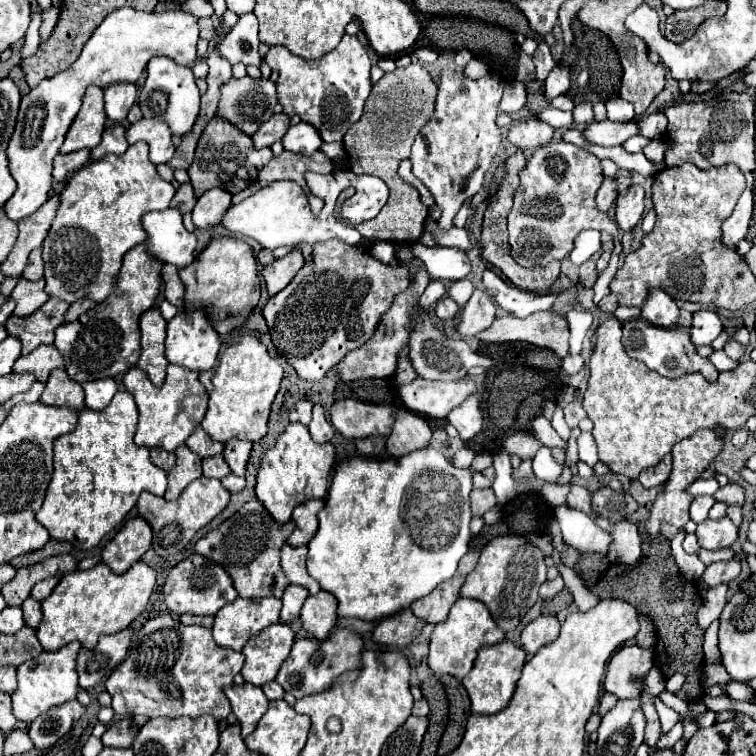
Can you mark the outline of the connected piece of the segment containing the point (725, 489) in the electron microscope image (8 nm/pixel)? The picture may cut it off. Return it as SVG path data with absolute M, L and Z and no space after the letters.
M728 482L726 486L722 486L716 494L714 494L714 498L718 500L718 502L724 502L724 504L732 504L732 506L744 506L744 500L746 500L746 490L740 486L740 484L736 484L736 482Z

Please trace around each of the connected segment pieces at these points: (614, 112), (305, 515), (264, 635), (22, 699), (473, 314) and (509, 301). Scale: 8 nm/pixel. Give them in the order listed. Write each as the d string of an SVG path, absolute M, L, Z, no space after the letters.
M612 98L612 100L608 100L606 108L608 108L608 120L624 122L624 120L632 120L634 118L634 108L624 98Z
M308 500L302 506L296 506L292 518L296 522L296 530L288 538L288 546L298 548L306 546L308 540L318 530L318 512L324 508L324 500Z
M272 624L250 638L242 654L246 656L242 676L246 682L262 686L276 678L282 662L294 644L294 632L288 624Z
M70 642L68 646L56 652L44 652L38 658L32 658L18 668L18 690L12 694L12 710L20 722L30 724L50 708L76 700L76 694L80 690L76 674L78 652L80 652L80 642Z
M474 290L472 298L462 310L460 324L456 330L462 336L476 336L492 324L494 312L496 312L496 302L492 300L492 296L488 296L484 290Z
M488 268L482 274L482 284L494 298L498 298L500 308L504 308L506 312L510 312L518 318L524 318L524 316L538 312L538 310L550 310L554 300L558 298L558 294L536 296L536 294L528 294L524 290L518 290L516 286L508 284L506 280L502 280L496 272L492 272Z

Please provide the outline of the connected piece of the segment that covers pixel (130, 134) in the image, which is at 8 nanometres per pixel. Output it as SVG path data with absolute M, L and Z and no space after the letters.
M142 118L128 128L126 138L128 138L128 144L136 144L140 140L146 142L150 146L150 162L156 166L168 164L170 158L174 156L170 130L162 122L148 122L146 118Z

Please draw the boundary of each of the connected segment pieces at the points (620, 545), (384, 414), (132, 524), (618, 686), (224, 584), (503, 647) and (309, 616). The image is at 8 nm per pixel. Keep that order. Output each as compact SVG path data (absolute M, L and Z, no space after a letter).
M596 518L594 522L603 530L612 532L614 540L608 552L611 563L635 564L642 555L642 537L636 524L622 520L616 524L604 518Z
M360 400L334 402L330 410L334 428L344 438L374 438L390 436L394 424L394 406L370 404Z
M130 518L122 530L104 546L102 560L112 572L126 572L144 552L150 550L152 528L144 518Z
M638 644L622 646L608 662L604 690L618 698L632 698L632 694L640 694L628 692L628 682L636 682L642 674L646 674L654 666L654 656L654 650L640 648Z
M192 554L180 564L176 564L168 572L166 582L164 582L164 602L168 606L168 612L174 616L182 616L182 614L214 616L222 606L234 602L236 598L238 594L232 586L232 580L224 572L224 568L198 554Z
M502 640L494 646L482 646L478 650L478 656L474 660L472 670L468 672L466 678L462 678L462 684L472 700L472 712L490 716L490 714L504 710L514 696L516 682L520 678L524 662L526 662L526 652L518 646L514 646L512 640Z
M320 590L316 596L306 598L300 620L306 630L310 630L316 638L322 640L336 626L336 620L338 620L336 610L338 610L338 602L334 594Z

